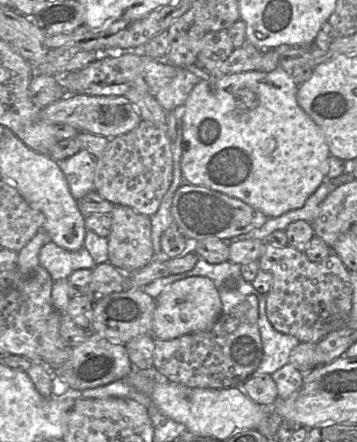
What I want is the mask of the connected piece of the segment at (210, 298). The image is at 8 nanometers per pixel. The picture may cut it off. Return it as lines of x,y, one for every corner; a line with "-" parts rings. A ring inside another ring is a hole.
193,276
169,286
156,299
152,335
159,340
209,330
222,314
222,302
213,281
207,277

